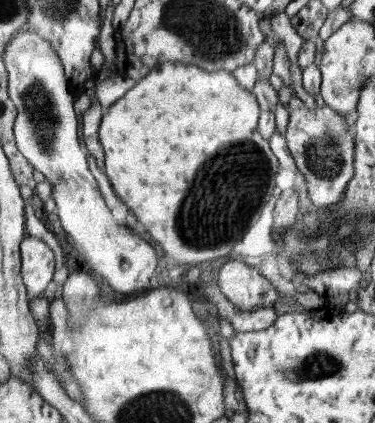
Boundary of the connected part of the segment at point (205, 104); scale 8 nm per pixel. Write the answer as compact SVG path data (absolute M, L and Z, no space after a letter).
M164 62L158 67L152 68L146 77L138 80L136 85L126 92L126 95L110 105L106 115L102 115L99 140L105 151L105 159L102 162L105 174L110 178L117 196L136 215L138 225L144 235L158 244L163 254L170 255L178 263L188 263L188 265L190 263L196 263L196 265L204 263L204 265L208 265L220 257L230 256L234 244L240 241L248 231L250 218L259 214L260 205L264 205L262 201L267 202L268 199L272 199L272 190L275 187L274 177L279 170L279 161L271 150L269 141L264 139L257 130L258 119L262 113L258 106L257 99L251 90L242 88L233 72L226 70L209 72L197 65Z

